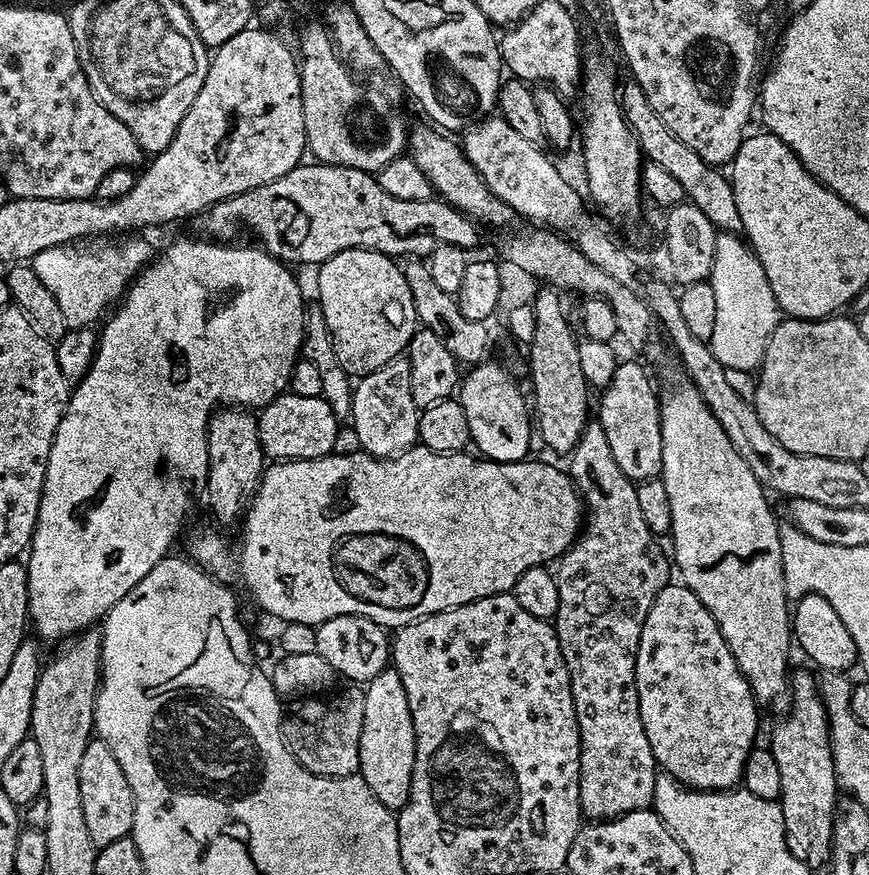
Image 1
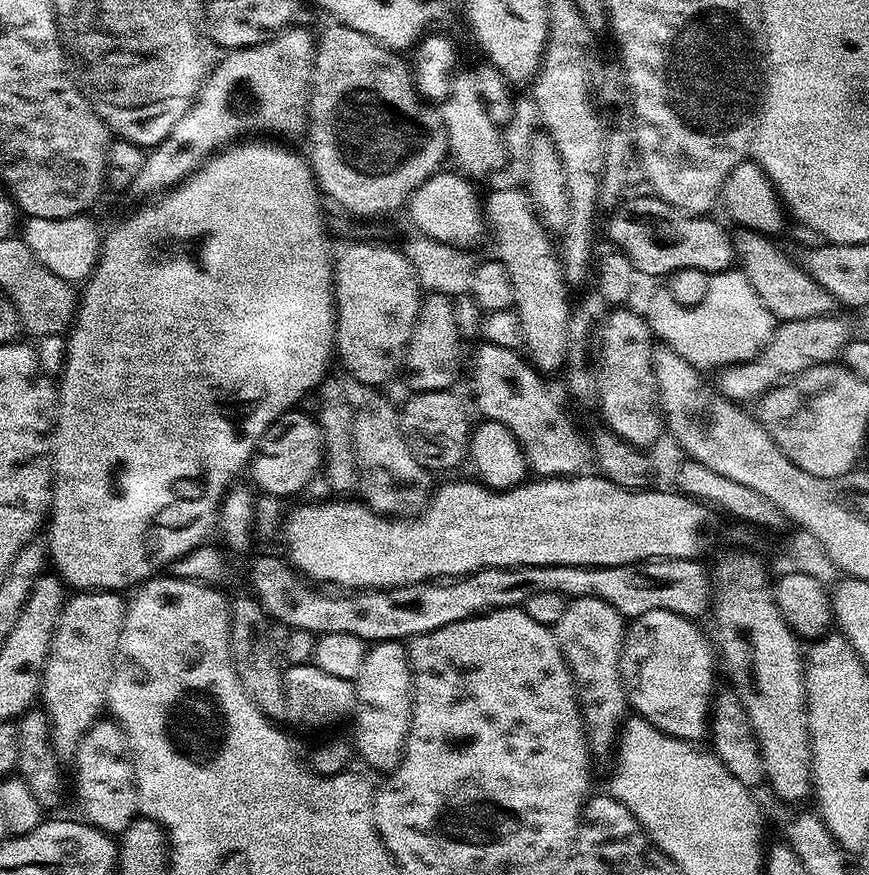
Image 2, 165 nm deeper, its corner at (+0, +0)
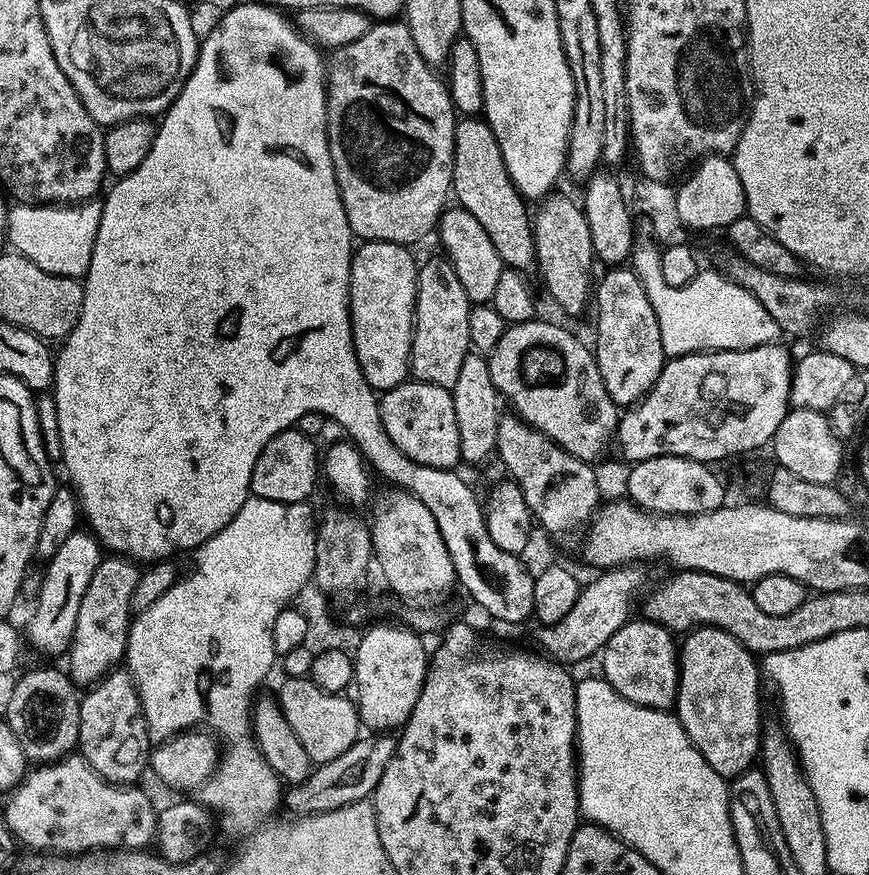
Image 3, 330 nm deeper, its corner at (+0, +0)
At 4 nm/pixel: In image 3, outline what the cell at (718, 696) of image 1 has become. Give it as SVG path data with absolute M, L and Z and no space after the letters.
M632 618L609 638L602 649L604 656L603 679L622 698L647 708L671 709L676 702L680 685L678 644L669 629L647 618Z

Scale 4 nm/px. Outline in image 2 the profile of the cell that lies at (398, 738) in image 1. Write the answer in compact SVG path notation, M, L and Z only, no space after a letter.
M381 640L373 643L365 651L362 670L358 670L354 681L356 686L356 740L354 752L360 756L379 774L387 774L395 770L404 757L404 743L408 741L408 727L412 721L412 668L408 664L408 650L401 641Z

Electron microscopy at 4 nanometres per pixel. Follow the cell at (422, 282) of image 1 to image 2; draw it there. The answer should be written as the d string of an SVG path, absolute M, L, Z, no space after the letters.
M487 342L475 345L476 353L472 356L472 392L476 395L476 408L485 420L502 422L518 438L518 446L526 458L529 469L537 477L574 476L581 471L586 456L586 440L576 433L570 417L564 408L552 397L550 389L544 385L545 377L532 367L531 363L517 349L506 349Z

